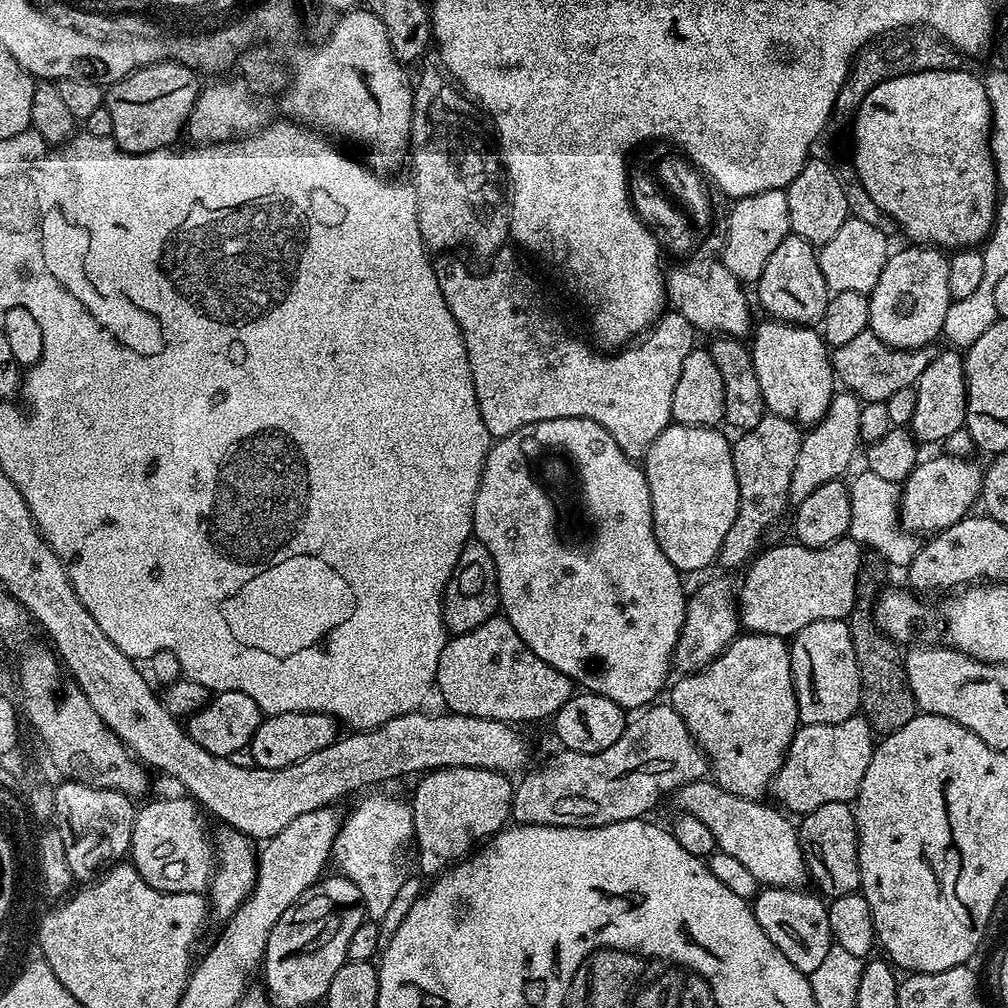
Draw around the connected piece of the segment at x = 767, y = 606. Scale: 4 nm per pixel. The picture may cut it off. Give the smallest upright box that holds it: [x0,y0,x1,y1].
[738,538,861,638]

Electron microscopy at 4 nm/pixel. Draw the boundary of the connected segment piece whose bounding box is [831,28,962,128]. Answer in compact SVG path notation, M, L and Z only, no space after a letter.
M911 28L874 39L860 48L852 62L838 98L835 99L831 123L841 128L847 127L860 108L862 99L866 98L866 94L874 86L880 85L890 78L902 77L908 73L954 69L961 65L960 60L962 61L961 53L928 29Z

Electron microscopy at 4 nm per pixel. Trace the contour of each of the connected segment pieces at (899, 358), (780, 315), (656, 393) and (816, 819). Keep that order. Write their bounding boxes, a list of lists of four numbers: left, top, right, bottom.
[[831,330,937,402],[754,234,830,325],[435,250,698,461],[799,802,860,897]]

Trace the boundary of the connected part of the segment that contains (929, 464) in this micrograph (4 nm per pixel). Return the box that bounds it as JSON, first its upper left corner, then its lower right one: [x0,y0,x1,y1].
[900,454,984,534]

